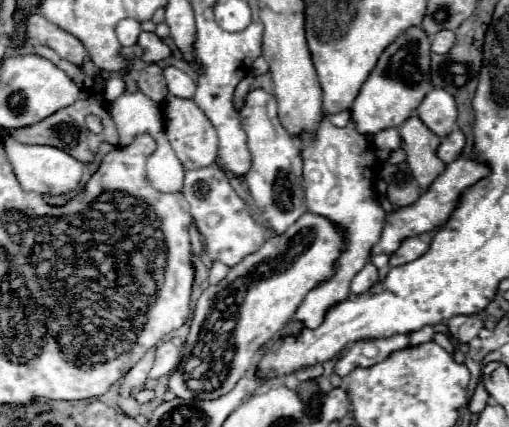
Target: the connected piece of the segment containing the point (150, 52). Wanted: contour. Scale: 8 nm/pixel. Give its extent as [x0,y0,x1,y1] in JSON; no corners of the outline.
[138,33,172,63]

